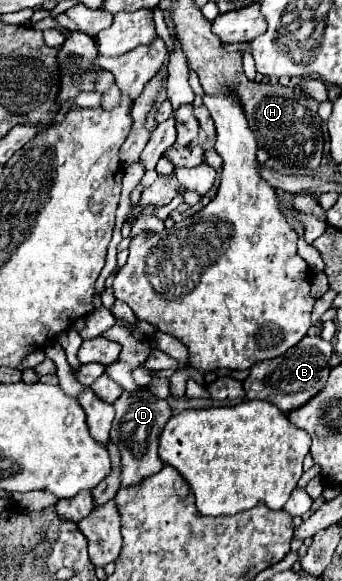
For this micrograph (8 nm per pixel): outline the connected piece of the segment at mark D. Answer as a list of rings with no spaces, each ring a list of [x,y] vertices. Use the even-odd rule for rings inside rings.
[[[122,392],[122,396],[114,402],[116,418],[112,422],[110,438],[112,442],[120,448],[120,458],[122,458],[122,472],[120,472],[120,482],[122,486],[130,488],[134,484],[140,484],[144,478],[154,476],[164,468],[160,456],[158,456],[158,436],[162,428],[166,426],[166,420],[170,420],[172,410],[166,400],[156,398],[150,392]]]

